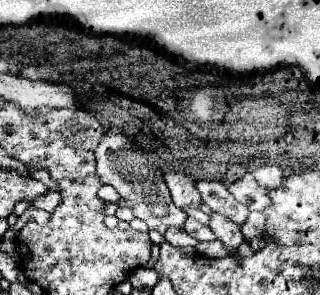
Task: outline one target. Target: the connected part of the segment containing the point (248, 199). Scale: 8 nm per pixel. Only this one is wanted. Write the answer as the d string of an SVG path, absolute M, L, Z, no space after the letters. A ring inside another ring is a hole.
M244 174L240 180L236 180L234 184L230 184L228 190L232 192L232 196L238 202L242 202L244 206L248 206L250 210L262 210L262 208L266 208L266 204L270 204L268 190L262 188L252 178L252 174Z

